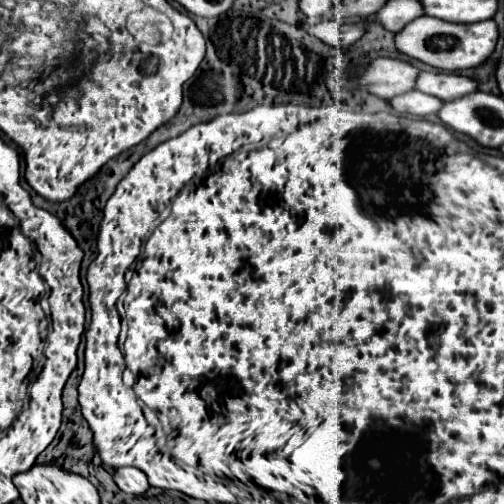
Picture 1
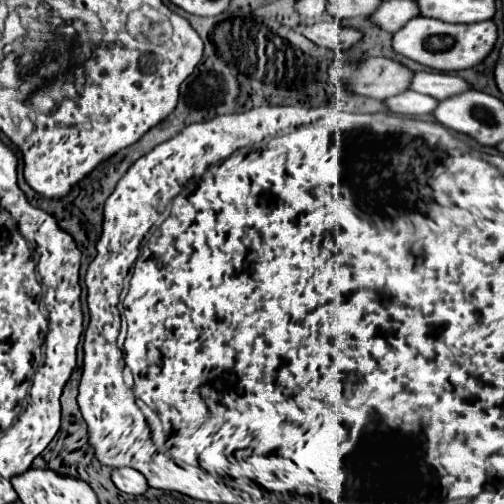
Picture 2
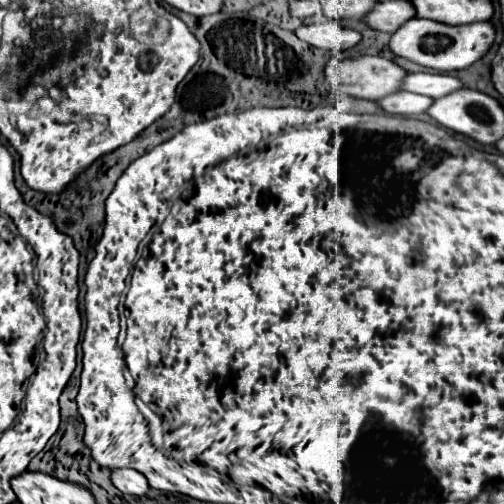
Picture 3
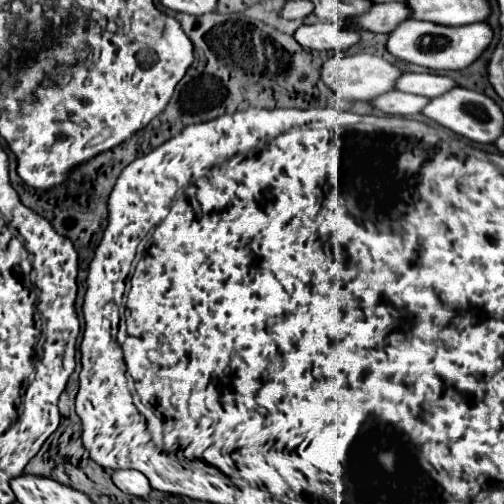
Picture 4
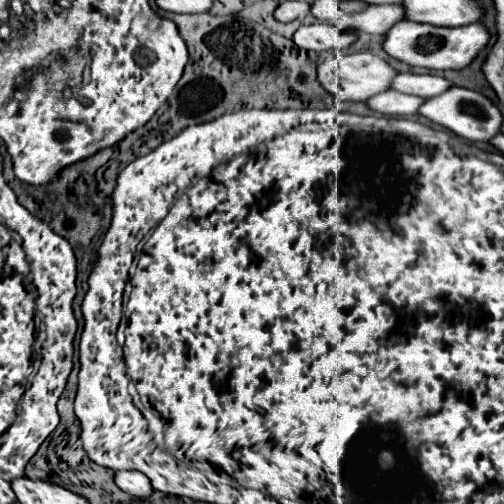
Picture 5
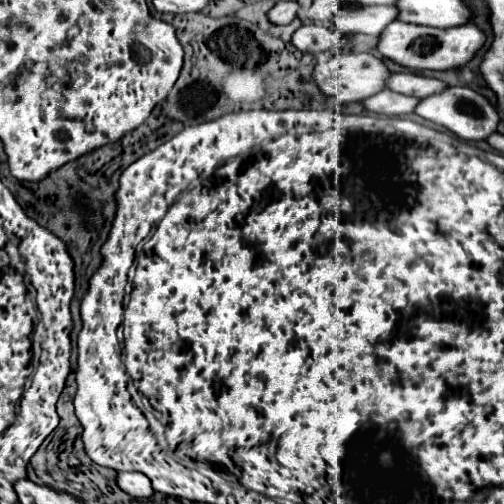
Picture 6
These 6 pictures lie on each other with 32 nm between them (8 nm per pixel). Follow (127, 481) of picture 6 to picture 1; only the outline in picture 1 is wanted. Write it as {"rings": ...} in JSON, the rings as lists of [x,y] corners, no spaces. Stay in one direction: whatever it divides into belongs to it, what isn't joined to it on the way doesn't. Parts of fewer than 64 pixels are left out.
{"rings":[[[132,466],[130,468],[116,468],[114,470],[114,482],[122,492],[136,494],[136,496],[144,494],[150,488],[144,472],[140,472],[138,468],[132,468]]]}

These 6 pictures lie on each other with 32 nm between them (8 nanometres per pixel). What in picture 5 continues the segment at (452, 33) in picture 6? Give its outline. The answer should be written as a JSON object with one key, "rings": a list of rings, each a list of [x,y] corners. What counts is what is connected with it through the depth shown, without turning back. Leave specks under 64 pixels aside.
{"rings":[[[400,20],[384,34],[382,50],[408,66],[428,70],[462,70],[476,58],[476,54],[488,44],[488,40],[488,30],[478,22],[458,28],[436,28],[430,24],[412,24],[408,20]]]}

